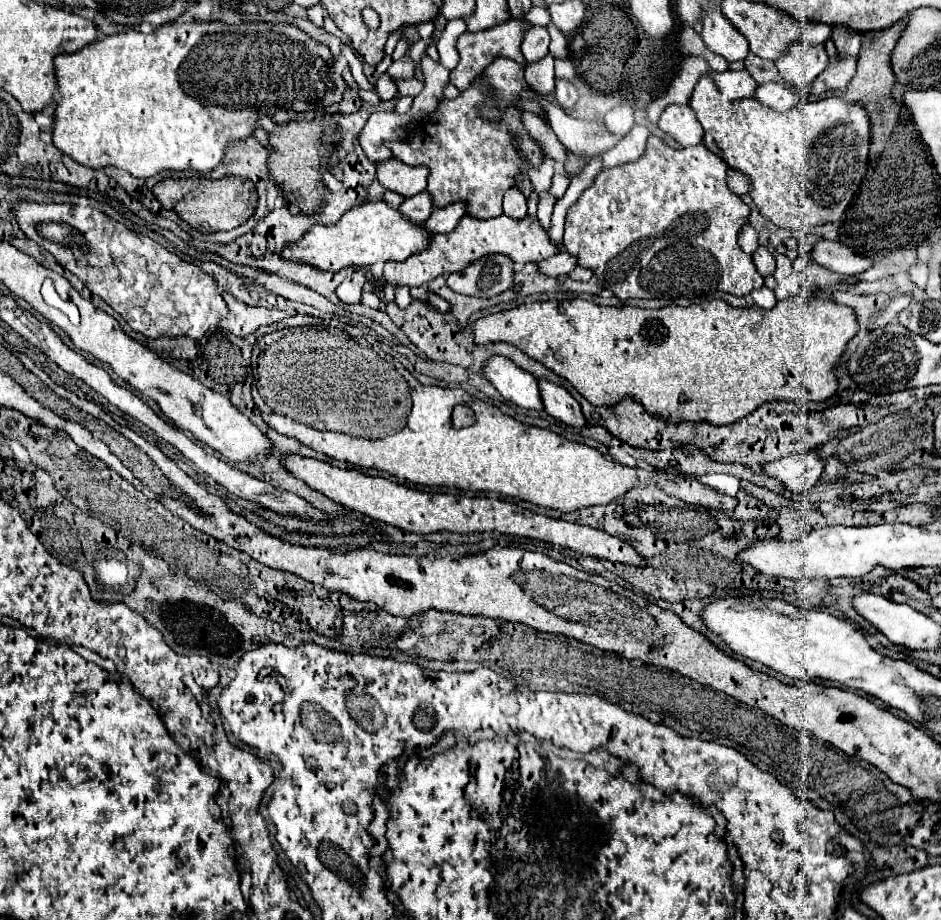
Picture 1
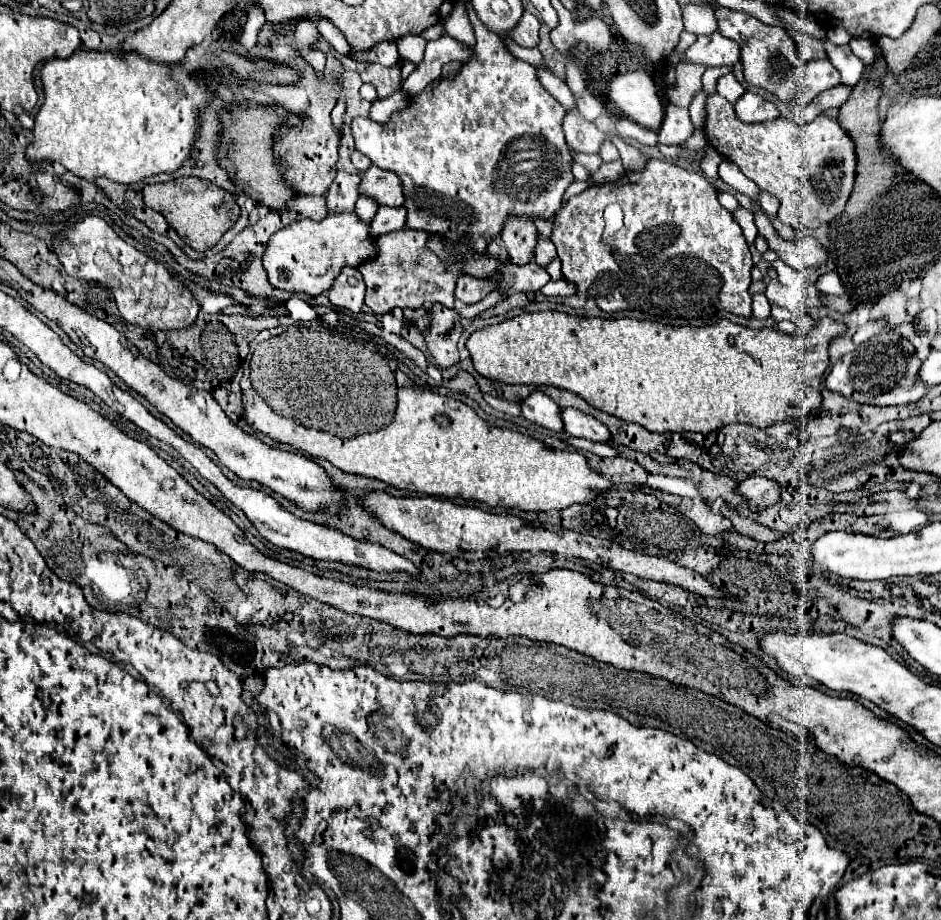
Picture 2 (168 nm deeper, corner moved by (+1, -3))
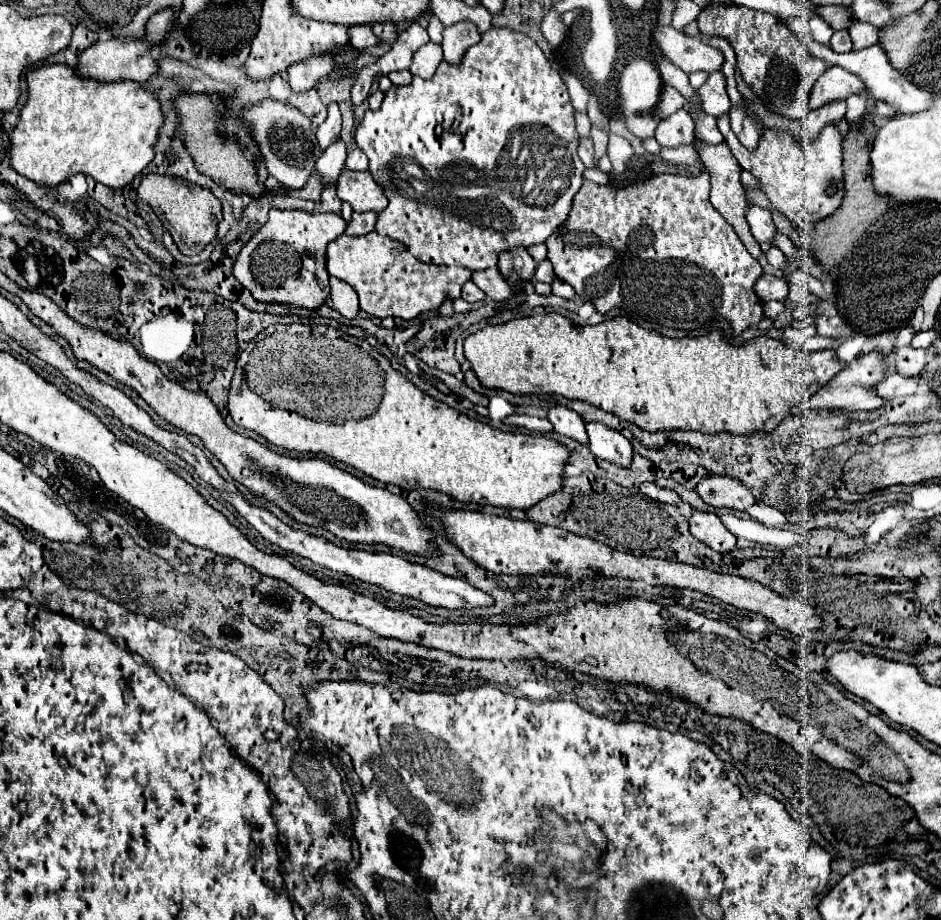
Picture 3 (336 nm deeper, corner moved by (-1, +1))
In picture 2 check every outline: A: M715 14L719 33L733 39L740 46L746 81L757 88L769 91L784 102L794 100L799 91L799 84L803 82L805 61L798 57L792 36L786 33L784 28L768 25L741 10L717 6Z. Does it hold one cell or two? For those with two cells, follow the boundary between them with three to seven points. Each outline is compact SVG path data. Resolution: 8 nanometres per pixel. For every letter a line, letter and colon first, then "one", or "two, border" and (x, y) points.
A: one

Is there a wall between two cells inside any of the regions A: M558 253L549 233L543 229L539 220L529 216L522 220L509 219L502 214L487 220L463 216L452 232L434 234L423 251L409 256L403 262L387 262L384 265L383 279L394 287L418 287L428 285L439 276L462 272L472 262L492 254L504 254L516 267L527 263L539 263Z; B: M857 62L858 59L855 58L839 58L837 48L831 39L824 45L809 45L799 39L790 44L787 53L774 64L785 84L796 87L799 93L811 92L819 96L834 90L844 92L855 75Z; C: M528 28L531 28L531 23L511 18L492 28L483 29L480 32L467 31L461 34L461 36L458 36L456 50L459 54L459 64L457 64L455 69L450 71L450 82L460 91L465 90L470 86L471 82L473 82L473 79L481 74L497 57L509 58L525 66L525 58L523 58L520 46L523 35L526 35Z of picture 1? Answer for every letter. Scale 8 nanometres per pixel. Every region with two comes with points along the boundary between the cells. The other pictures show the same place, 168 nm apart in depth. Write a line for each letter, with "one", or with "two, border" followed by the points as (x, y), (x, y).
A: one
B: two, border (824, 45), (829, 61), (816, 76), (811, 86), (812, 92)
C: one

